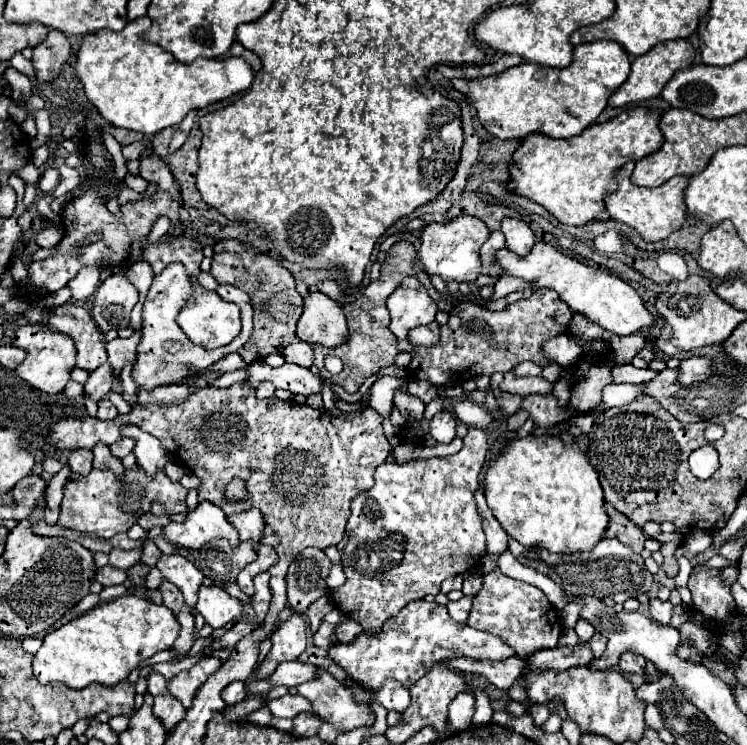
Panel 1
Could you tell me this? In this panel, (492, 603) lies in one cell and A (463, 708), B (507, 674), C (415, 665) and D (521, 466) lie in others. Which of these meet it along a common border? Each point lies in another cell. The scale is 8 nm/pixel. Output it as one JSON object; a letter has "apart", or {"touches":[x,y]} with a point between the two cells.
{"A":"apart","B":{"touches":[520,658]},"C":{"touches":[493,635]},"D":"apart"}

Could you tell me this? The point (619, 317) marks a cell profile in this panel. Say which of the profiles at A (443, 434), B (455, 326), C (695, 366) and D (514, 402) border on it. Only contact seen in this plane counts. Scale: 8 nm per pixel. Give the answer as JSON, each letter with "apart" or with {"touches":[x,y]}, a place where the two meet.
{"A":"apart","B":{"touches":[556,297]},"C":"apart","D":"apart"}

